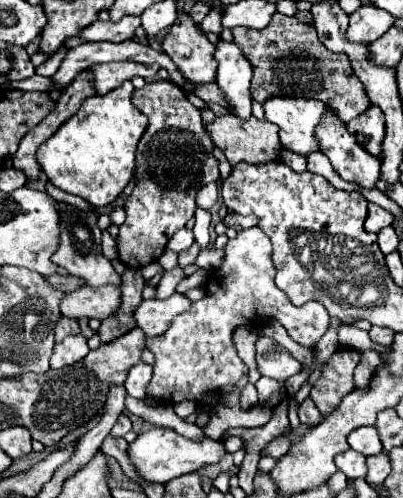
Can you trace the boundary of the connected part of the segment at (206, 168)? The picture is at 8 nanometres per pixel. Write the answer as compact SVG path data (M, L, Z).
M172 81L146 83L134 91L134 105L148 117L148 129L136 151L136 187L128 197L126 221L120 225L118 255L132 269L158 261L168 239L194 217L196 193L210 181L218 181L218 161L212 155L210 135L202 127L200 111Z

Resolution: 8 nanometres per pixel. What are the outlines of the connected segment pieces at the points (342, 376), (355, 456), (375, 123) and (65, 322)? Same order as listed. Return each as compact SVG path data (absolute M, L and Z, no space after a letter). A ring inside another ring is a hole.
M338 349L322 369L320 379L310 391L310 399L316 403L322 415L332 413L344 395L354 391L354 367L360 361L360 353L354 349Z
M348 449L346 453L340 453L336 457L336 467L346 473L348 479L366 477L366 457L354 449Z
M372 105L362 115L352 119L348 123L348 129L356 135L358 143L368 153L372 153L374 157L378 157L382 153L382 139L386 133L386 123L384 123L384 115L382 115L382 111L378 111L378 107Z
M62 317L56 325L56 343L60 343L66 335L74 335L74 333L80 333L80 325L74 319Z

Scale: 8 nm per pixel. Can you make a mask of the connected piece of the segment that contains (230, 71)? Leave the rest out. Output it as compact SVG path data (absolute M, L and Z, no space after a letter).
M220 37L214 57L218 61L218 85L226 95L230 105L230 113L236 117L250 117L250 79L252 79L252 65L242 55L242 49L234 41L224 41Z

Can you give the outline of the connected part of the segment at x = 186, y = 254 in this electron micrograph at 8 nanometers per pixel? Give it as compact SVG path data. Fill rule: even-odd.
M192 243L192 247L190 247L190 249L186 249L186 251L178 253L178 261L180 261L180 267L192 265L192 263L196 261L198 253L200 253L200 247L198 247L198 243Z

